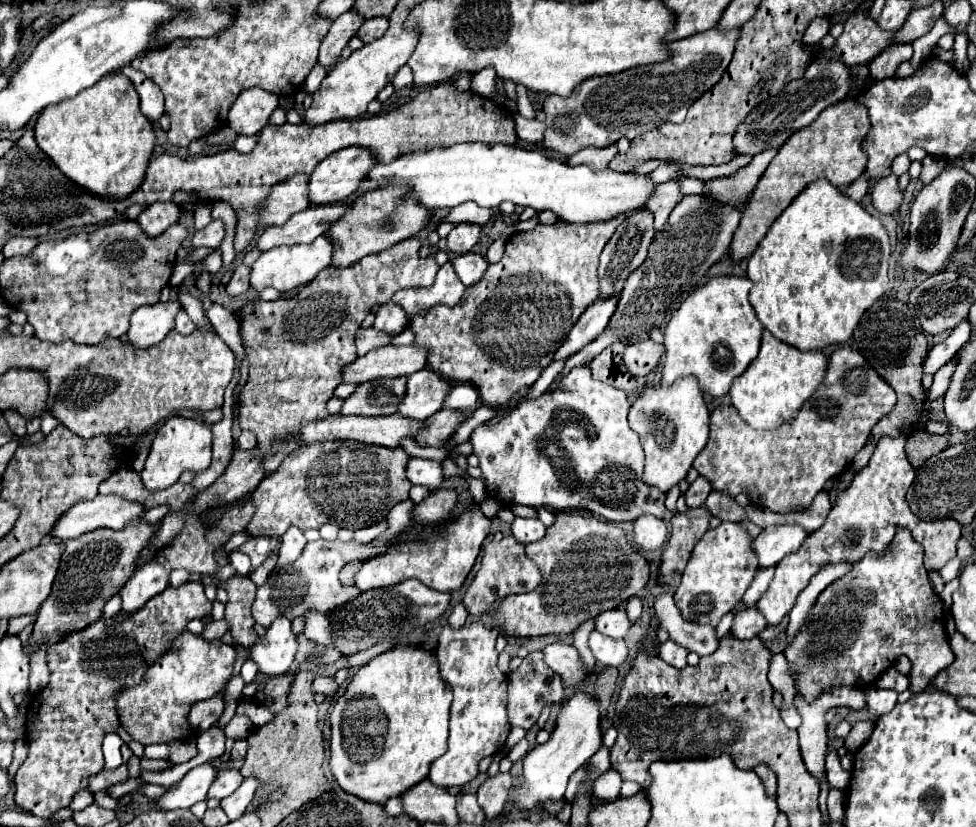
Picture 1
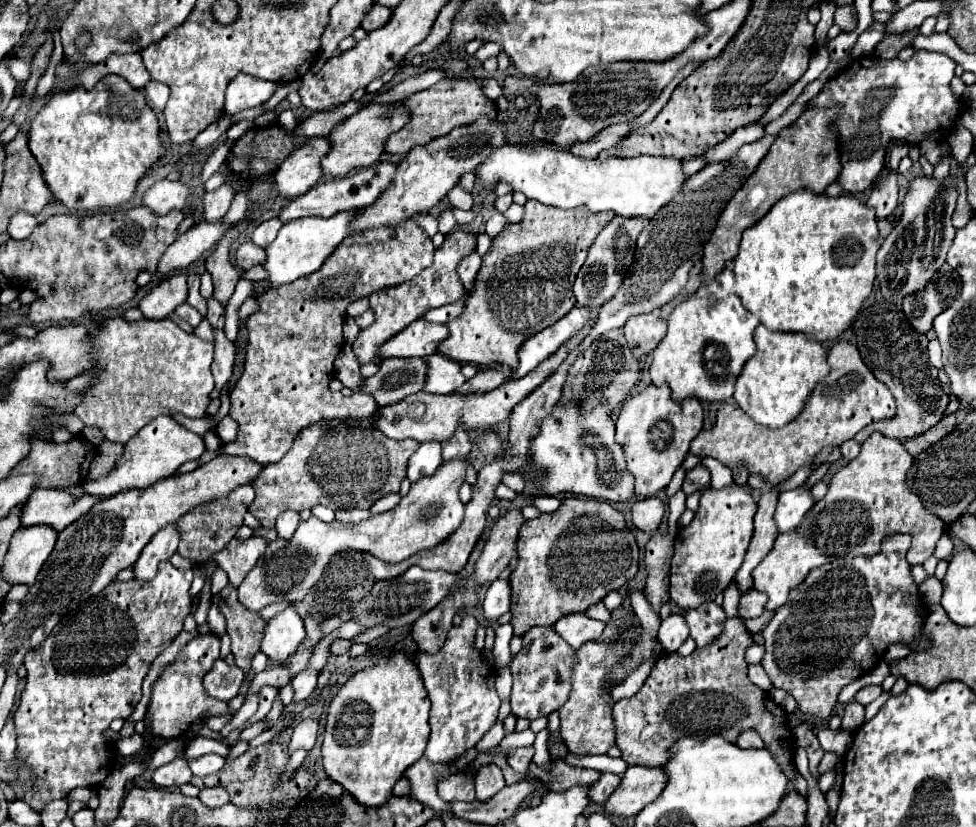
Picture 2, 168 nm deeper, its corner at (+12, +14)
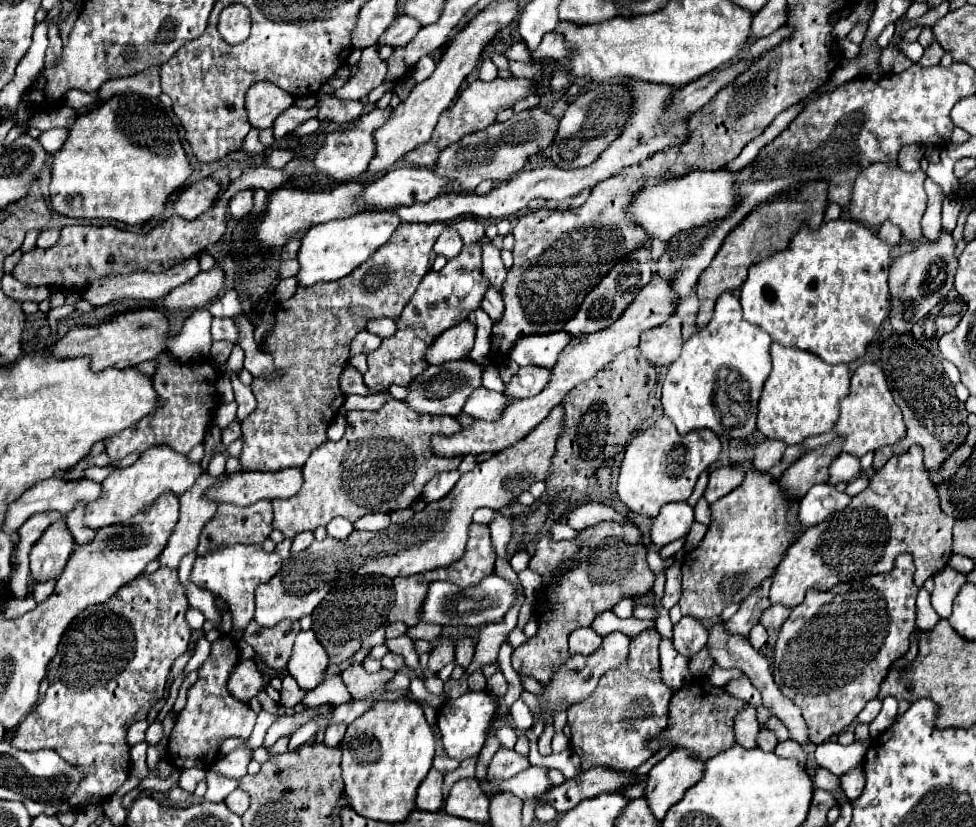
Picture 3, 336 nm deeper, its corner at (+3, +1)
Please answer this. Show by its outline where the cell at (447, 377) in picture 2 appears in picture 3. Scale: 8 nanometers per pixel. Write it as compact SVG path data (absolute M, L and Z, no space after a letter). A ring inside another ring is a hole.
M479 388L465 402L463 412L471 414L473 418L495 422L495 420L499 420L499 416L503 414L503 410L507 406L509 406L509 398L503 392L493 392L493 390L487 390L487 388Z

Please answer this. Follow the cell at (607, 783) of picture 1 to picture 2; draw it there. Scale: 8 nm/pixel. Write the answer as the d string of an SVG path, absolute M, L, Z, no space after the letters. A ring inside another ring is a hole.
M600 773L600 779L588 787L590 799L596 803L606 801L606 797L610 797L610 793L618 787L618 781L620 781L620 777L614 773Z

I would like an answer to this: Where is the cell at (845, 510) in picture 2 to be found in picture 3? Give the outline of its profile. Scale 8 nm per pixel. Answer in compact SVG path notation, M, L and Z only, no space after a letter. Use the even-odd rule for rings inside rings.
M911 446L907 454L895 456L883 466L883 470L877 470L875 476L871 478L871 486L857 494L847 510L835 512L829 516L829 520L823 520L817 526L807 528L805 532L799 534L791 550L787 552L787 558L779 564L779 568L773 574L773 584L771 584L771 602L779 602L783 606L795 608L797 604L803 602L805 592L809 588L815 590L829 590L841 582L857 580L857 578L869 578L875 574L889 572L893 568L895 556L901 552L909 552L915 562L914 583L915 586L923 586L923 582L931 576L935 576L939 570L943 570L951 558L951 528L953 528L953 518L947 518L939 506L939 496L935 484L929 480L929 472L923 466L923 448L921 446Z

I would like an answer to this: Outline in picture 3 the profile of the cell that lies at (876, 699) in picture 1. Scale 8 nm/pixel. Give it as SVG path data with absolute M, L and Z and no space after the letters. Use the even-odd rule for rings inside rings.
M875 698L875 700L871 700L871 702L867 702L867 706L859 712L857 722L859 722L859 724L871 724L871 722L877 718L879 710L881 710L881 702L879 702L877 698Z

